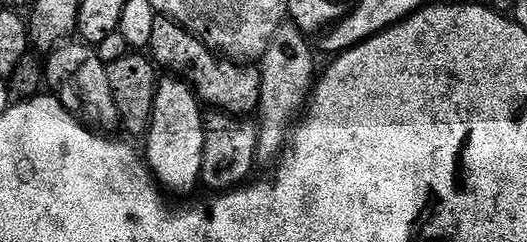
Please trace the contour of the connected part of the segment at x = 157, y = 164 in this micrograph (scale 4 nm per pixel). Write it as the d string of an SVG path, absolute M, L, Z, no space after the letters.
M168 75L156 87L156 98L152 108L152 125L148 128L146 142L148 141L148 157L146 164L152 170L159 184L165 190L173 189L176 193L188 193L196 184L201 184L204 172L204 138L206 113L203 113L202 102L197 92L187 80L179 81L179 76Z

